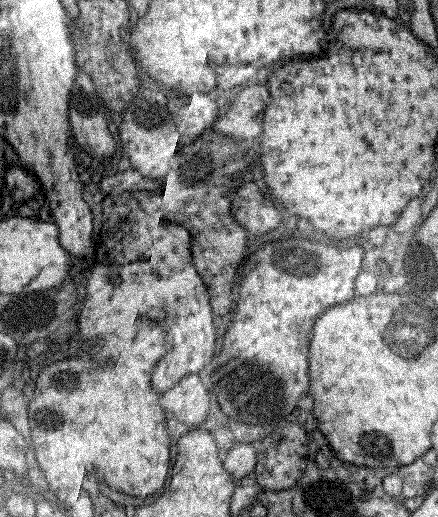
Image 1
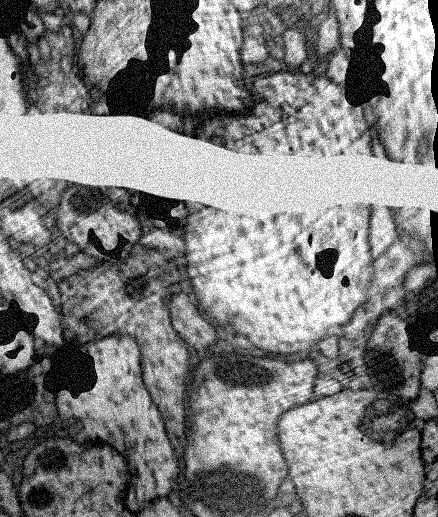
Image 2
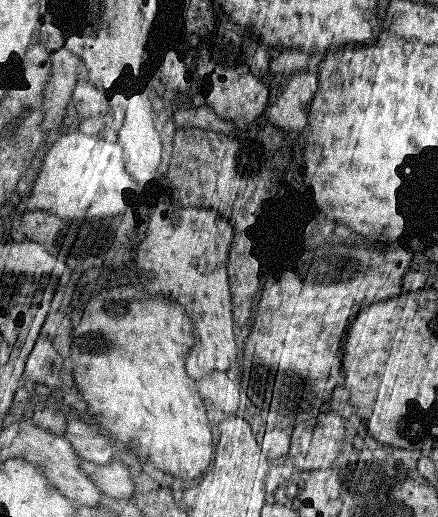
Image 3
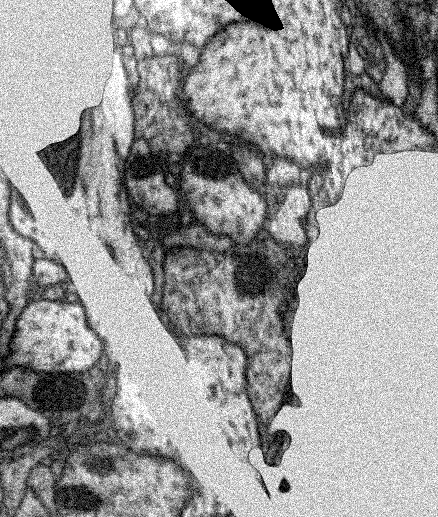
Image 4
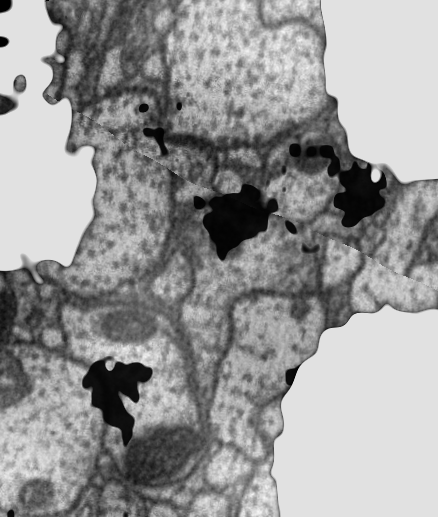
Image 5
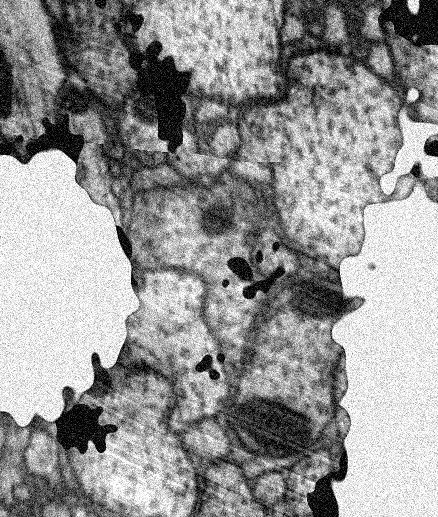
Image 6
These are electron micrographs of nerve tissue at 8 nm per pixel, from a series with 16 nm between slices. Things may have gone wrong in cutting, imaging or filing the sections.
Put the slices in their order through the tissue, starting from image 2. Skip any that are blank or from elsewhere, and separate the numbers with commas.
2, 6, 5, 1, 3, 4

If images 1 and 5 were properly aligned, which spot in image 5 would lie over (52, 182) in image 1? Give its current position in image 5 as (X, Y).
(417, 222)

